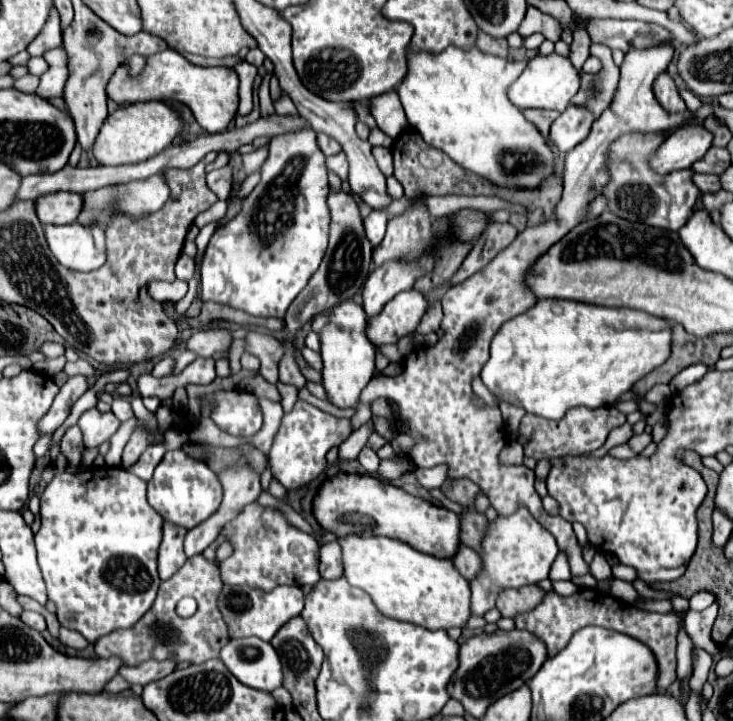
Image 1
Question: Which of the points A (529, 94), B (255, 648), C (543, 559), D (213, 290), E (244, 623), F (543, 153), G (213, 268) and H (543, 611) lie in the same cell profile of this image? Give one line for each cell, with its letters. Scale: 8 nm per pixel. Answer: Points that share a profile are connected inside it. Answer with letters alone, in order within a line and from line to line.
A
B
C
D G
E
F
H

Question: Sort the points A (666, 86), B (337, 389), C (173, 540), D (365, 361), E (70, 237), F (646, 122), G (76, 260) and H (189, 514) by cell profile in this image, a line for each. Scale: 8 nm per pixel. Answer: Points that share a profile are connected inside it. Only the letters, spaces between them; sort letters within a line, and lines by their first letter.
A
B D
C
E G
F
H

